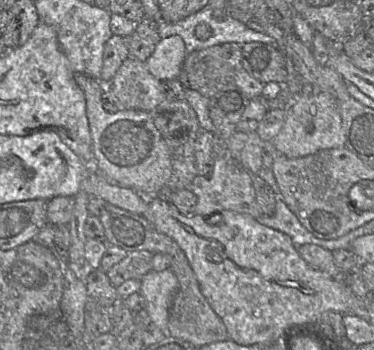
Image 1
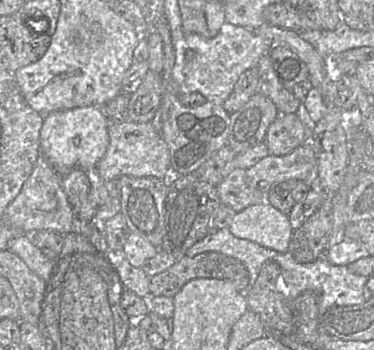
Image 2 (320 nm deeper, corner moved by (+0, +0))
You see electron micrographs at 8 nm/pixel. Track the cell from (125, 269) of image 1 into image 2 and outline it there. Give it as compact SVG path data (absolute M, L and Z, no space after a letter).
M207 252L197 254L193 257L183 256L178 258L173 266L162 273L150 277L149 288L151 297L174 297L186 283L197 278L229 280L245 297L248 296L253 286L248 269L241 260L219 252Z

